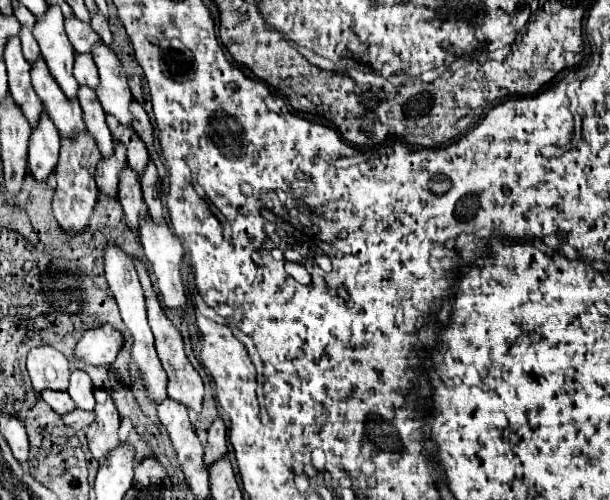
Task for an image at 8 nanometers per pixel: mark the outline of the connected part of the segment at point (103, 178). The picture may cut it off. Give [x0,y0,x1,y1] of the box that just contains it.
[96,142,126,194]

